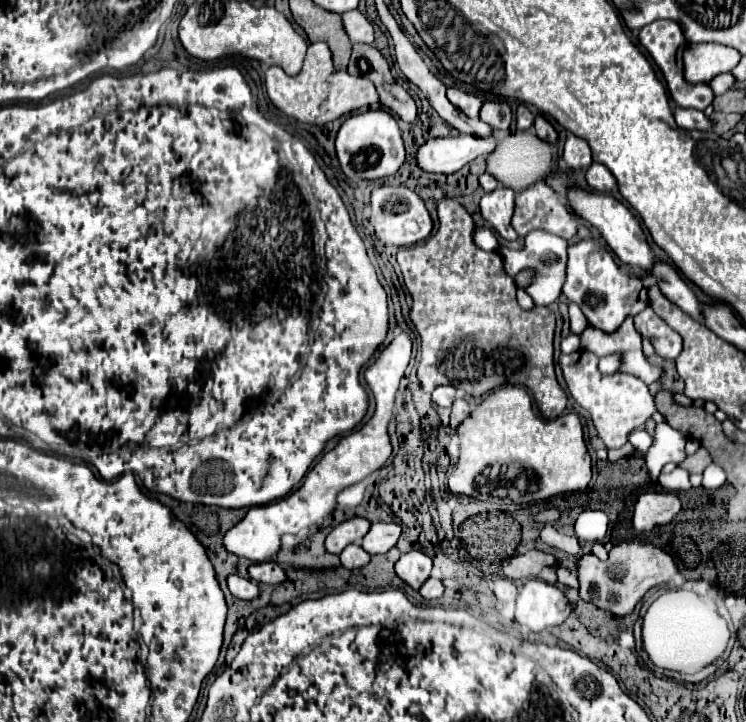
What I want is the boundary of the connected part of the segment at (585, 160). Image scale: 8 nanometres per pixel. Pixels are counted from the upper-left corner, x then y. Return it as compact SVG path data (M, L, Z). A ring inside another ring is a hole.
M568 134L562 160L572 170L576 170L580 166L590 166L592 164L592 154L590 154L588 142L578 138L578 136L574 136L574 134Z

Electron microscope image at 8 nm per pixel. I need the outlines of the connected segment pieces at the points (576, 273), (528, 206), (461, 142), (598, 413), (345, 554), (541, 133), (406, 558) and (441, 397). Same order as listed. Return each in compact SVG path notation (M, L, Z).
M580 240L568 248L566 280L562 292L570 302L580 306L590 326L604 332L616 332L626 316L636 316L648 306L648 290L644 288L642 278L624 274L612 254L594 240Z
M536 182L516 194L512 228L520 236L526 236L530 230L540 228L568 240L578 232L578 222L548 184Z
M440 136L422 144L416 152L416 166L430 174L454 174L468 162L496 148L494 136Z
M586 350L560 356L560 366L572 398L590 412L598 436L604 440L604 444L608 448L622 448L628 442L628 434L640 428L657 412L657 407L648 386L642 380L630 374L602 375L598 370L598 361L595 354Z
M350 544L340 552L340 562L342 562L344 568L350 568L350 570L352 568L362 568L370 562L370 554L362 546Z
M538 114L536 120L534 120L534 132L536 132L536 136L538 136L540 140L546 140L546 142L550 142L550 144L554 144L556 138L558 138L554 126L552 126L550 120L548 120L546 116L542 116L542 114Z
M412 550L408 554L402 554L396 562L396 574L414 590L420 590L420 586L430 578L432 560L418 550Z
M440 386L440 388L434 390L432 398L434 398L434 402L440 404L440 406L450 406L450 404L452 404L452 398L454 398L454 396L452 396L452 388L450 388L450 386Z

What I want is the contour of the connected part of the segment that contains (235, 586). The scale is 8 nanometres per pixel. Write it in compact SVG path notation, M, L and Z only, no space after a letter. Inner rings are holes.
M228 576L228 590L240 598L240 600L254 600L258 596L258 586L252 580L246 580L242 576Z

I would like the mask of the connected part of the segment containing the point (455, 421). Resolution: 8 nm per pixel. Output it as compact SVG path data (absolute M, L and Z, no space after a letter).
M456 398L454 406L452 406L452 416L450 416L450 428L458 428L460 422L470 414L470 406L464 398Z

